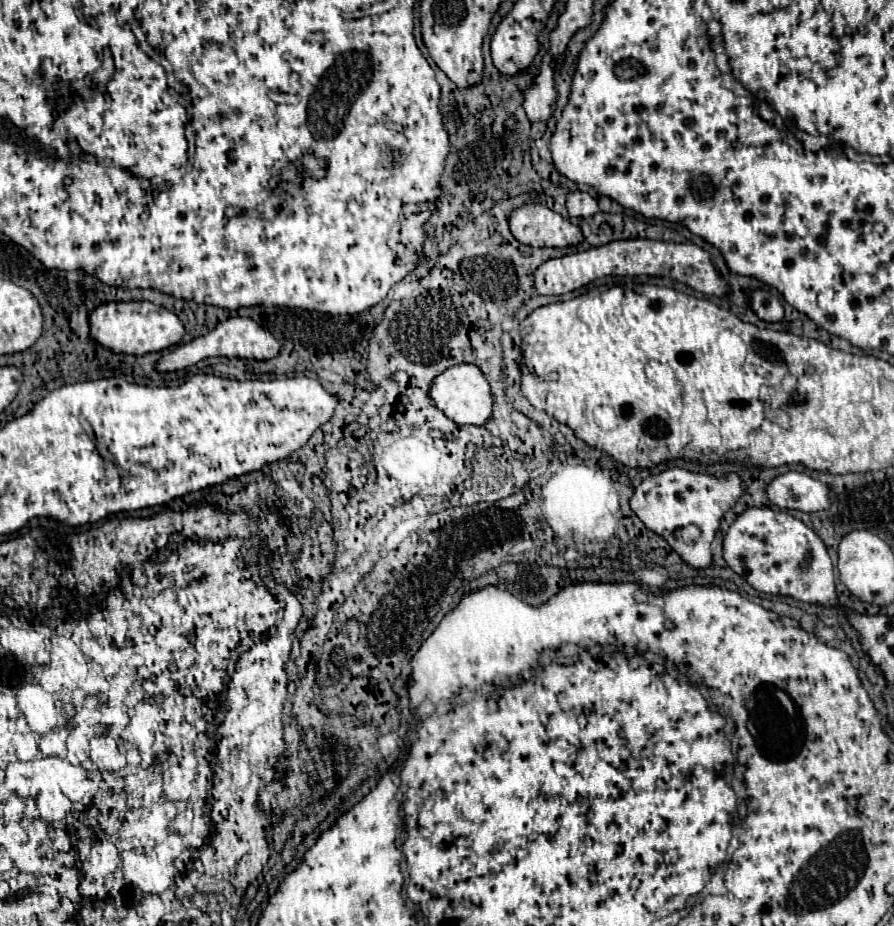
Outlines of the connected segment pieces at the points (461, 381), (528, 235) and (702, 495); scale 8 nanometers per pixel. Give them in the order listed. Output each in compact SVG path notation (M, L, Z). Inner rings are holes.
M459 364L447 368L437 380L433 380L433 388L429 390L433 396L433 404L445 412L457 424L485 424L493 414L493 394L487 376L473 364Z
M525 204L513 210L509 218L511 232L527 246L579 246L583 242L581 228L543 204Z
M669 468L657 476L649 476L635 488L635 494L631 498L631 510L641 518L641 522L649 530L663 536L669 542L669 546L691 568L705 570L711 566L711 556L713 556L711 542L719 528L719 520L725 514L725 510L729 510L737 502L741 494L743 494L743 488L741 488L741 480L737 474L717 478L717 476L687 472L683 468ZM689 524L697 526L701 530L701 536L699 540L685 544L673 536L673 530L689 526Z

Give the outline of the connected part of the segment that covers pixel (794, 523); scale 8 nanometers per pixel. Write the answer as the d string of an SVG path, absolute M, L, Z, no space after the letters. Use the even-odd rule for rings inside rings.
M749 508L725 534L723 558L733 572L765 594L791 596L817 606L839 606L833 564L821 538L801 520L771 508Z

